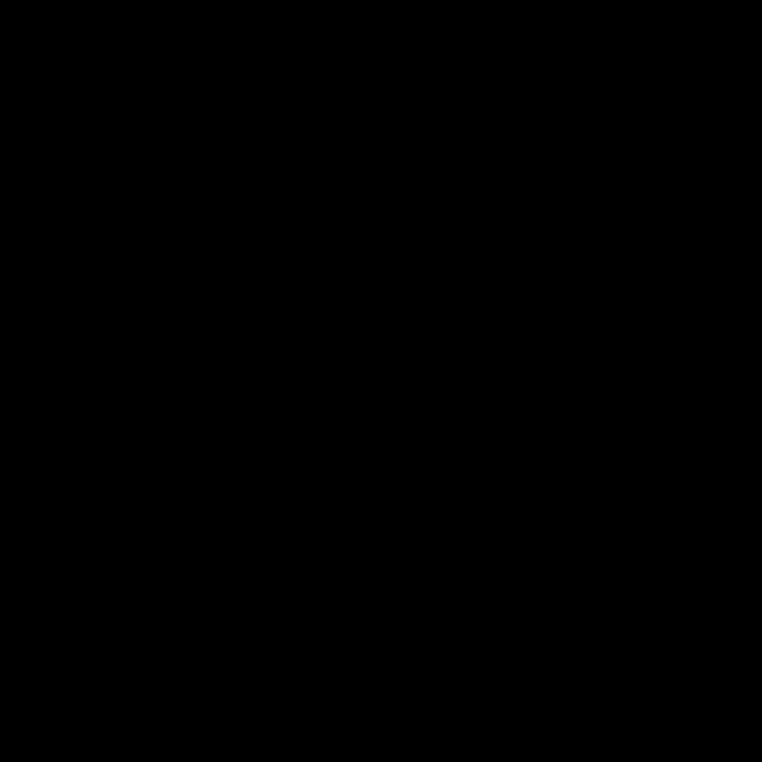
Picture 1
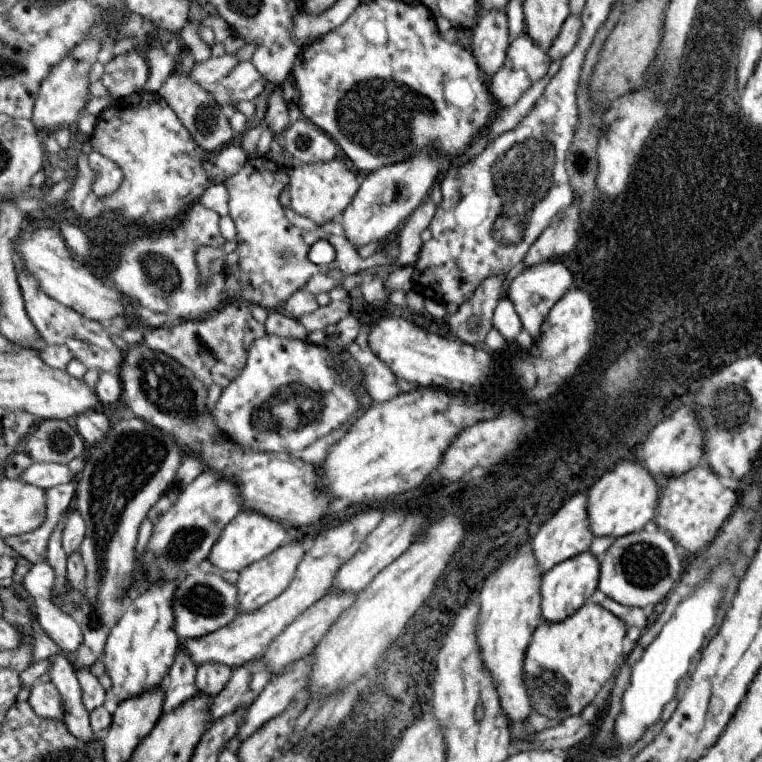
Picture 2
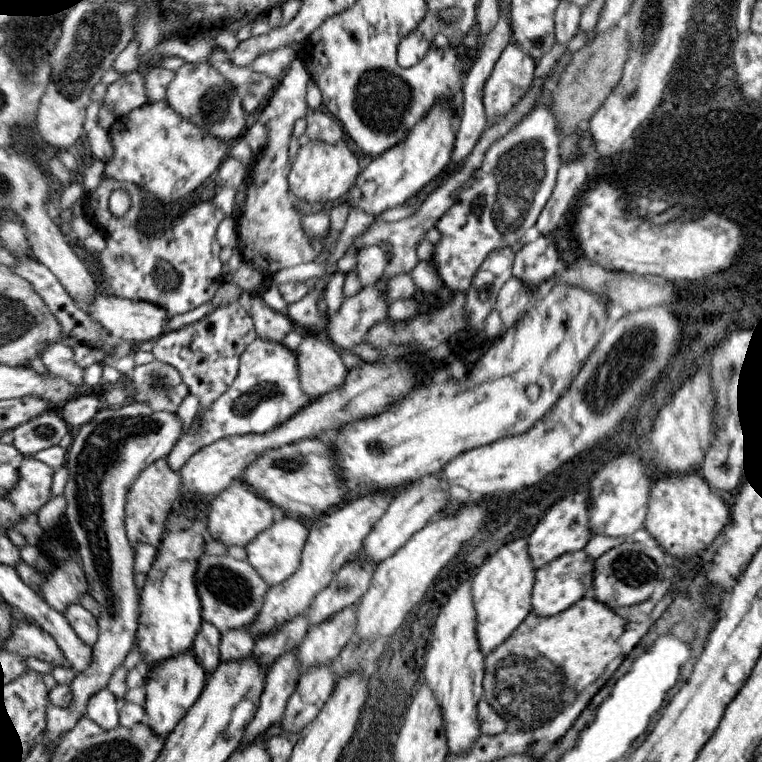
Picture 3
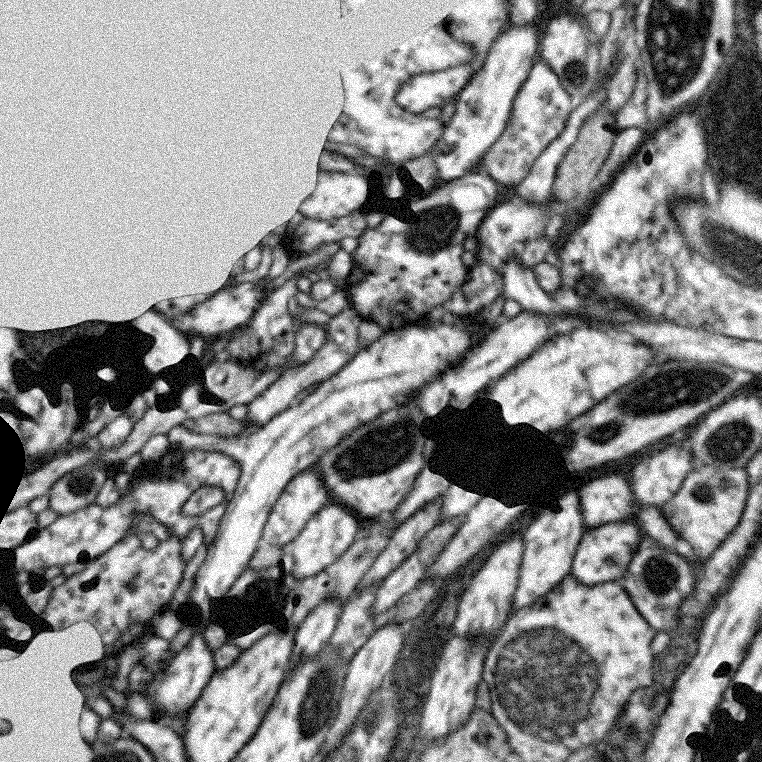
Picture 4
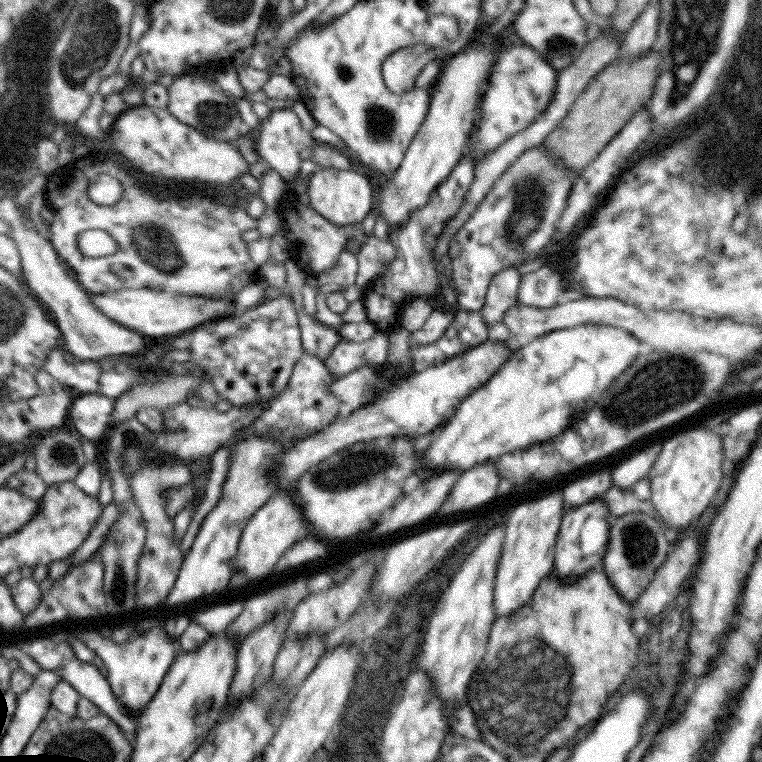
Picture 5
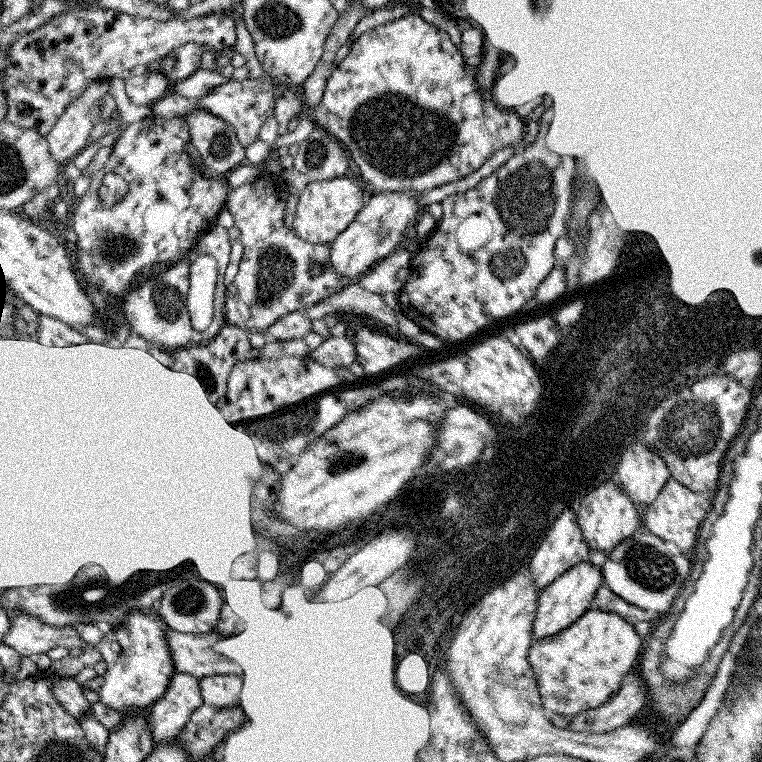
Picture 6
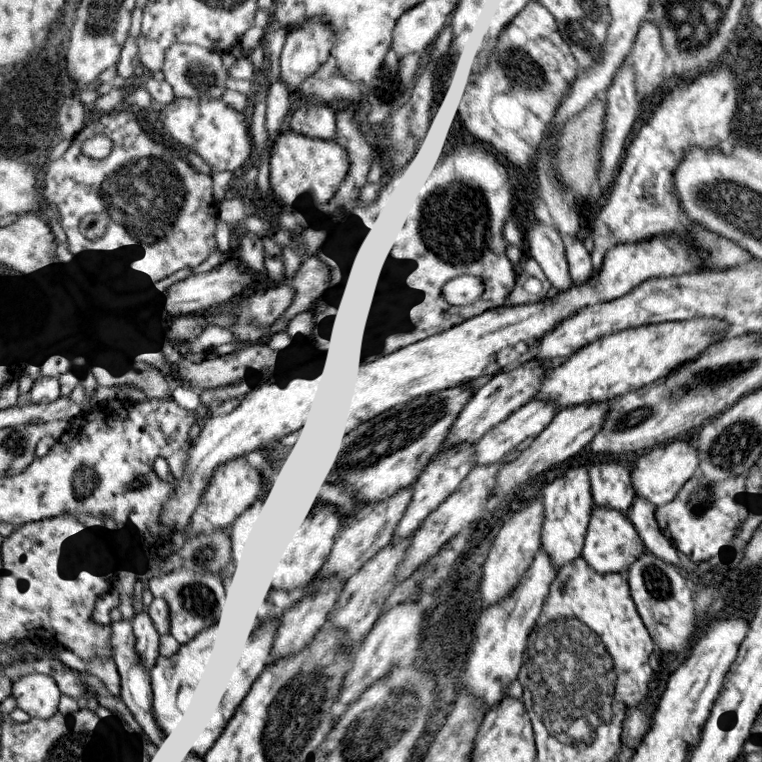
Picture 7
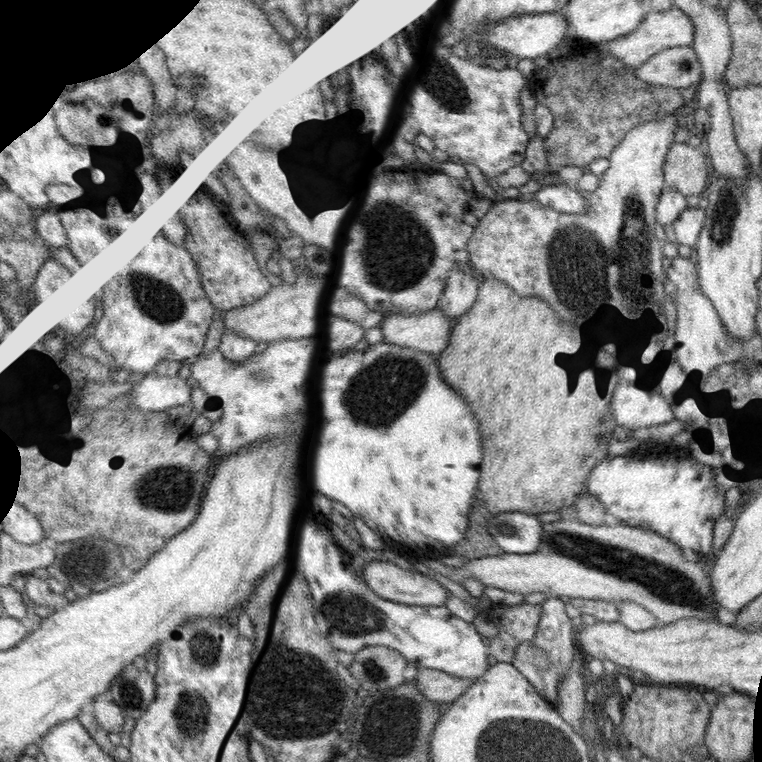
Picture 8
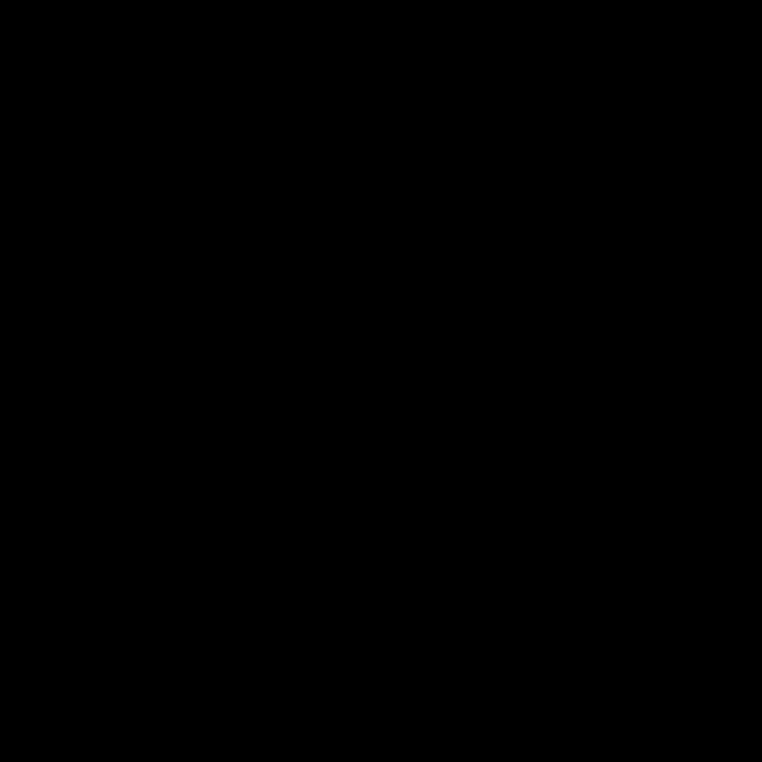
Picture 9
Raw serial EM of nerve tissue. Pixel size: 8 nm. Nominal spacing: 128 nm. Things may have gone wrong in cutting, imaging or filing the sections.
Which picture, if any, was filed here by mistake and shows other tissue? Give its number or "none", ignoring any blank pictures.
8

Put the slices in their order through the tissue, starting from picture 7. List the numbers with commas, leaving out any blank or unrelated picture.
7, 4, 5, 3, 2, 6

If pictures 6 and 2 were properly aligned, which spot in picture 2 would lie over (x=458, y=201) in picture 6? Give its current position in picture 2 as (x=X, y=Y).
(x=453, y=180)

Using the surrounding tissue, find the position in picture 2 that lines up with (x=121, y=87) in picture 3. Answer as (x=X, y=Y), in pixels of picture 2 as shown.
(x=130, y=66)

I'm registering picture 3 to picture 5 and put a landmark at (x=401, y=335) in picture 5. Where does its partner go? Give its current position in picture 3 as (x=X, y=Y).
(x=370, y=316)

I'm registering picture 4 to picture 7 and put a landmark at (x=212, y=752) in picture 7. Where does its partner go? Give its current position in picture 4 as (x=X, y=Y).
(x=251, y=733)

